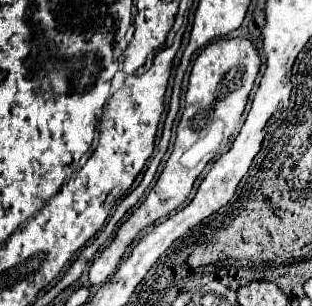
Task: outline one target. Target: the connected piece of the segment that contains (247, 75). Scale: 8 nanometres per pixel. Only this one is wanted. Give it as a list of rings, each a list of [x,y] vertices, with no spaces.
[[[222,38],[218,42],[208,44],[200,56],[194,60],[188,90],[184,98],[184,110],[178,122],[178,132],[174,140],[174,150],[164,164],[162,174],[158,176],[152,190],[146,194],[142,204],[130,214],[130,218],[118,228],[112,244],[92,262],[90,266],[90,282],[94,286],[104,284],[112,272],[116,272],[120,258],[124,256],[126,248],[132,240],[150,224],[160,218],[166,218],[172,210],[182,206],[190,196],[190,190],[196,178],[202,174],[204,166],[216,158],[220,158],[228,148],[230,140],[234,138],[242,112],[248,102],[248,94],[254,86],[254,80],[260,70],[260,56],[254,44],[246,38]]]

